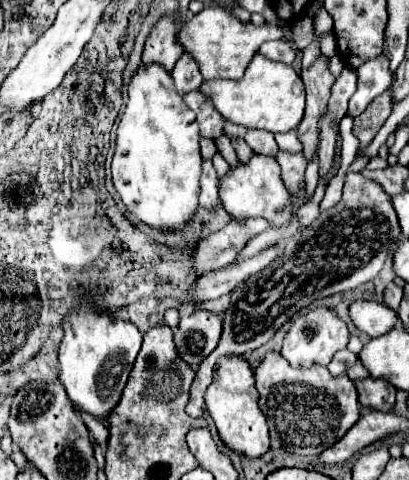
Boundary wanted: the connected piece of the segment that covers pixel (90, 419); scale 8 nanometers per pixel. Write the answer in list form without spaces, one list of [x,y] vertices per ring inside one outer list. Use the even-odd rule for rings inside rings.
[[[82,411],[82,419],[84,419],[86,427],[90,429],[92,439],[94,439],[96,443],[100,443],[100,445],[106,445],[106,441],[108,441],[108,431],[106,431],[104,423],[102,423],[100,419],[94,419],[94,415],[86,415],[86,411]]]

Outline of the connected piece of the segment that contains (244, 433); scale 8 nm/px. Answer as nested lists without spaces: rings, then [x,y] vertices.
[[[222,357],[218,361],[218,375],[206,391],[206,407],[216,423],[222,443],[234,453],[256,459],[270,449],[270,435],[264,413],[258,407],[258,391],[254,387],[254,373],[242,357]]]

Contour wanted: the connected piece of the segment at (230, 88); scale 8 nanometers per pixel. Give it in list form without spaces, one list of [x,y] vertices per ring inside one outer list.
[[[260,53],[254,55],[254,59],[242,79],[238,79],[238,81],[232,81],[232,79],[204,81],[200,91],[212,99],[216,111],[224,119],[228,119],[236,125],[248,127],[248,129],[284,133],[284,131],[296,129],[304,115],[304,87],[302,87],[300,75],[294,71],[292,65],[270,61]]]

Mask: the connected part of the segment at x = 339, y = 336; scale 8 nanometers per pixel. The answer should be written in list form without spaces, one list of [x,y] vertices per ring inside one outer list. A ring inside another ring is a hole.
[[[316,307],[308,313],[298,315],[292,321],[292,327],[286,331],[284,345],[282,345],[282,355],[286,355],[288,363],[294,367],[310,367],[312,363],[328,365],[332,355],[340,349],[346,347],[348,343],[348,325],[328,307]]]

